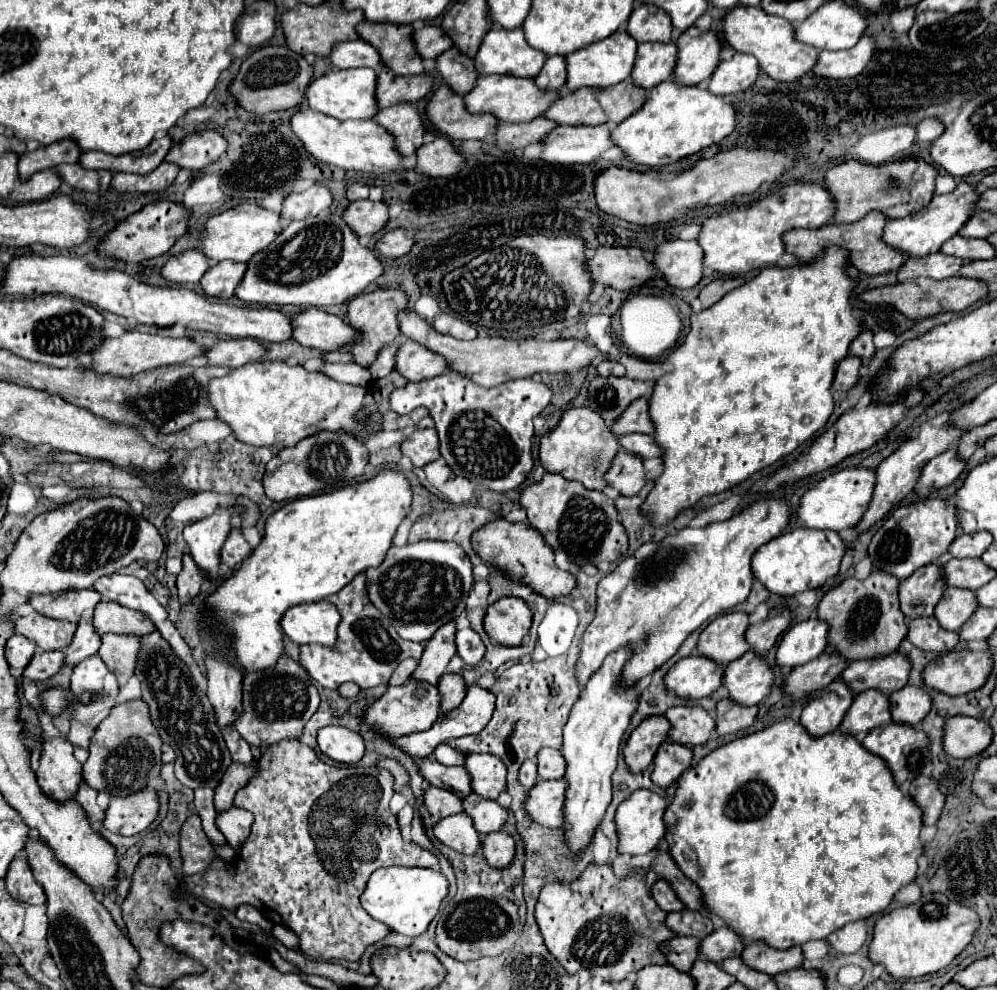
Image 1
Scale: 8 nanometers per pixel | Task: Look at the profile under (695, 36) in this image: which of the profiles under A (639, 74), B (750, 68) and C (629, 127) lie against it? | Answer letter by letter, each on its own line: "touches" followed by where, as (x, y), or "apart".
A: touches (677, 56)
B: touches (715, 69)
C: touches (681, 83)

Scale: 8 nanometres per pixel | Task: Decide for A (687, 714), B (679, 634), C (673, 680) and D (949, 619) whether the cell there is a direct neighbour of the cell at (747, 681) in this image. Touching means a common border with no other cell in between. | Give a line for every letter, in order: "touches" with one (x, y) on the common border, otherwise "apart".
A: apart
B: apart
C: touches (723, 675)
D: apart

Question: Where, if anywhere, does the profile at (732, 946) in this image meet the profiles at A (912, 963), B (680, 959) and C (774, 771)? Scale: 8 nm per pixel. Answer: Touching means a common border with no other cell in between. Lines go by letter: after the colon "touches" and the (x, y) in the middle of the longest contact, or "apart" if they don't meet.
A: apart
B: touches (699, 947)
C: touches (735, 930)

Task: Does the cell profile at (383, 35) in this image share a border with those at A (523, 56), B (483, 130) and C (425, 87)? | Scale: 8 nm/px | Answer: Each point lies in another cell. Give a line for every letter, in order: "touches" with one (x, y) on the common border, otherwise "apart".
A: apart
B: apart
C: touches (400, 74)

